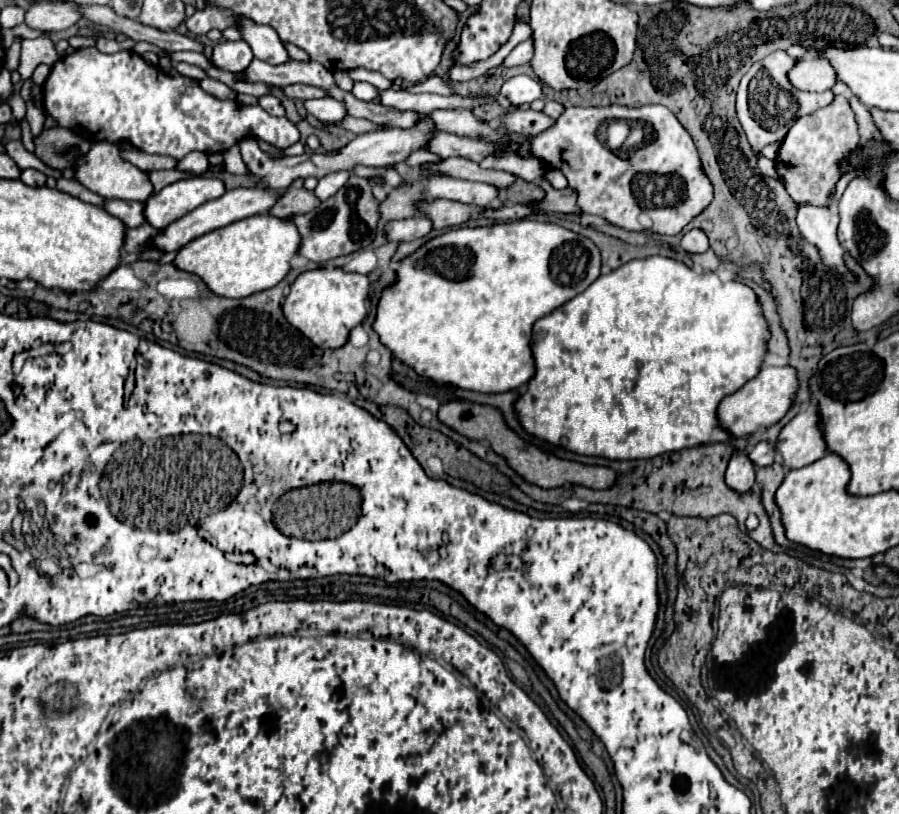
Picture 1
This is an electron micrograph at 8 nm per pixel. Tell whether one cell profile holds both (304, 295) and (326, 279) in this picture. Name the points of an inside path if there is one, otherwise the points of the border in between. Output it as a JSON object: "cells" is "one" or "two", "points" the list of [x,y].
{"cells":"one","points":[[315,285]]}

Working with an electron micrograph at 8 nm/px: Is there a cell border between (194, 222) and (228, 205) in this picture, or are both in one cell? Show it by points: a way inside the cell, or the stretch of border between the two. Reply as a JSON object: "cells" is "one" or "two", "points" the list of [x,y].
{"cells":"one","points":[[209,209]]}

